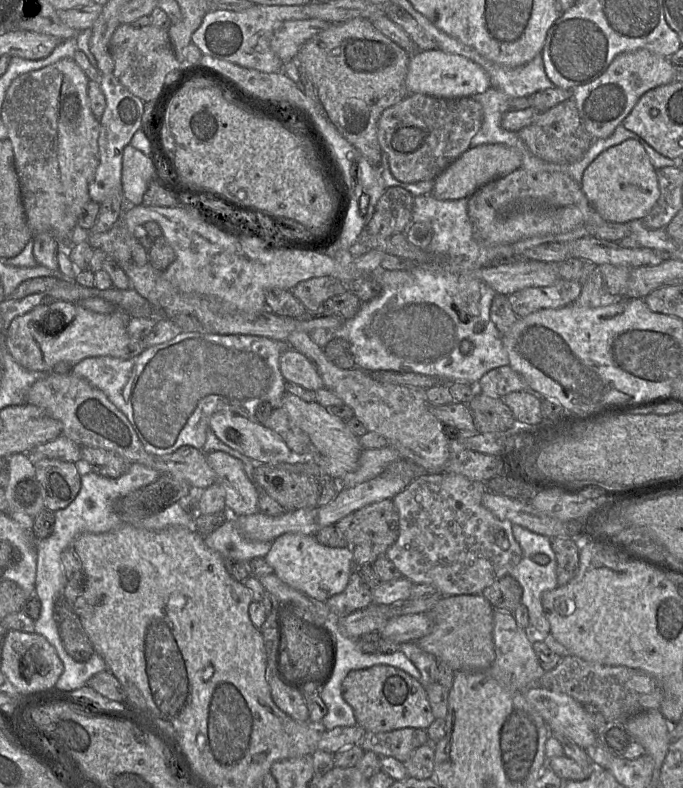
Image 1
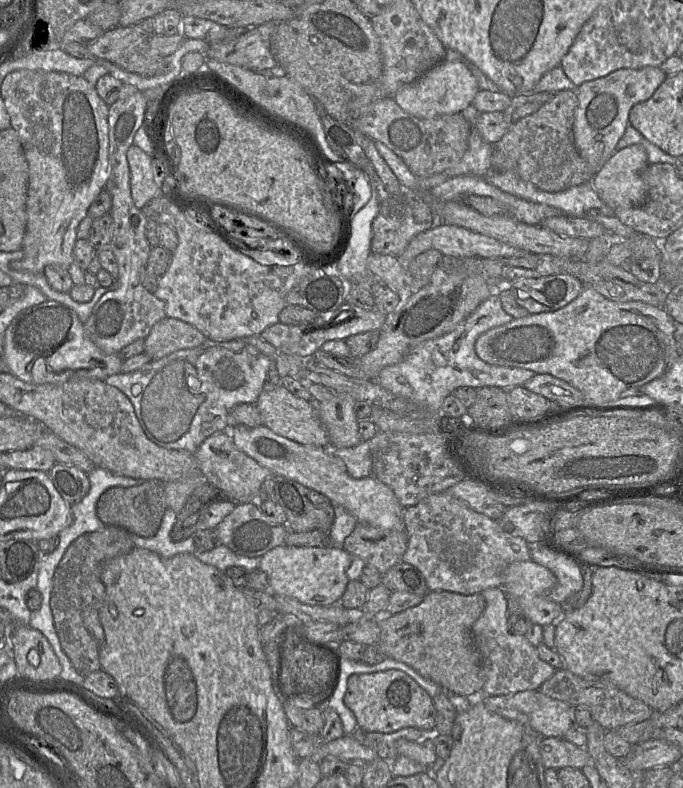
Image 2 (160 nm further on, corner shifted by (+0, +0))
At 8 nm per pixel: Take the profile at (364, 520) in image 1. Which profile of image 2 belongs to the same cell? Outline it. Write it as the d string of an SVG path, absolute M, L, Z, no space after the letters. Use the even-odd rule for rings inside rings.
M357 523L345 539L343 549L352 557L362 559L367 566L375 567L382 575L402 561L407 545L405 530L384 530Z

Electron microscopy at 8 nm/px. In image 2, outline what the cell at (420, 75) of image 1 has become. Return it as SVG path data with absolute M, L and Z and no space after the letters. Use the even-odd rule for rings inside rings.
M457 58L443 60L418 80L402 86L393 96L394 101L406 112L419 118L435 118L464 111L480 90L477 78L469 64Z

